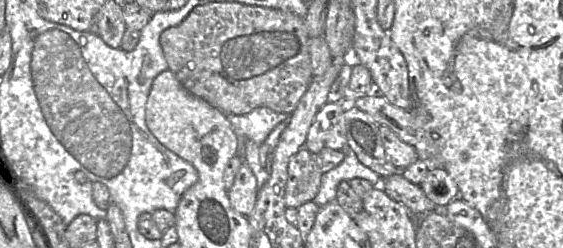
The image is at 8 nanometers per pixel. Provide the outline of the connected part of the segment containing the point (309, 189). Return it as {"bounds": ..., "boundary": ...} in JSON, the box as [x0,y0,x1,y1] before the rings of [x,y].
{"bounds":[286,147,323,208],"boundary":[[[305,147],[299,150],[288,164],[286,207],[298,208],[312,201],[319,191],[322,175],[323,172],[315,160],[315,154]]]}

